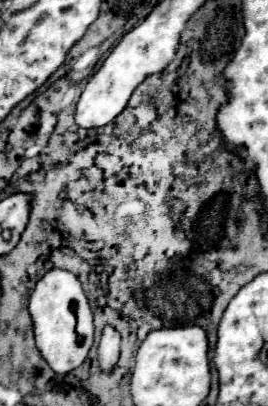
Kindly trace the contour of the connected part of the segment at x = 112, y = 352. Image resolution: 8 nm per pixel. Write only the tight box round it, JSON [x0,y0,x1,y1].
[98,327,120,373]

